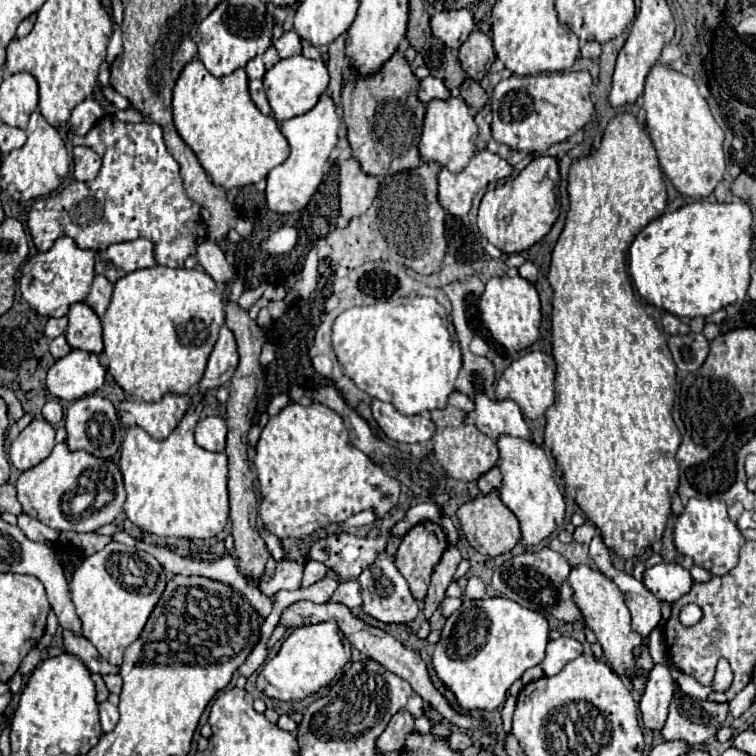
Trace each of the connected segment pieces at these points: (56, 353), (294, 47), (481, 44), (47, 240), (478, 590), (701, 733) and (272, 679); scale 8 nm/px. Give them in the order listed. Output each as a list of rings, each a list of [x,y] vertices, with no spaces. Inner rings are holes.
[[[61,335],[61,337],[53,339],[53,341],[49,343],[49,349],[51,349],[53,359],[61,359],[61,357],[65,357],[65,355],[71,351],[71,347],[69,347],[69,343],[67,343],[65,335]]]
[[[289,31],[289,33],[283,33],[275,43],[273,47],[277,49],[279,57],[285,59],[285,57],[293,57],[293,55],[299,55],[301,53],[301,39],[295,31]]]
[[[473,31],[459,49],[459,61],[461,61],[463,71],[473,81],[481,81],[487,75],[491,63],[495,61],[491,39],[481,31]]]
[[[105,115],[105,117],[91,129],[89,135],[87,135],[87,137],[79,137],[79,139],[81,139],[79,145],[85,145],[85,147],[91,147],[93,151],[97,151],[97,153],[103,157],[103,167],[101,167],[99,175],[97,175],[93,181],[73,181],[73,183],[69,183],[63,191],[59,191],[59,193],[55,193],[55,195],[49,195],[49,197],[41,197],[41,199],[37,199],[37,201],[31,205],[29,215],[27,215],[27,227],[29,227],[29,231],[31,231],[31,237],[33,237],[35,247],[37,247],[39,251],[49,251],[49,249],[53,247],[53,243],[55,243],[59,237],[71,237],[71,239],[77,243],[79,249],[105,251],[105,249],[107,249],[109,245],[113,245],[113,243],[123,243],[123,241],[133,241],[133,239],[143,237],[143,239],[149,239],[149,241],[153,243],[153,255],[155,255],[157,265],[179,267],[179,269],[181,269],[183,263],[185,263],[185,259],[187,259],[189,255],[195,255],[195,251],[197,251],[197,239],[199,239],[199,243],[207,239],[207,227],[205,227],[205,223],[203,223],[203,219],[201,219],[201,205],[193,203],[193,201],[187,197],[185,189],[183,189],[183,179],[181,179],[181,173],[179,173],[179,163],[169,155],[169,151],[167,151],[167,147],[165,147],[165,143],[163,143],[163,131],[161,131],[161,127],[159,127],[157,123],[149,123],[149,121],[141,121],[141,123],[121,123],[121,121],[117,121],[113,115]]]
[[[471,577],[469,583],[467,583],[467,589],[465,589],[465,597],[467,599],[483,599],[485,597],[483,581],[477,579],[477,577]]]
[[[677,693],[669,705],[669,717],[661,735],[665,741],[685,741],[689,747],[707,745],[723,727],[727,717],[725,703],[709,703]]]
[[[325,621],[317,625],[305,625],[293,629],[293,633],[283,641],[281,651],[265,663],[257,675],[257,689],[269,699],[277,701],[301,701],[315,695],[341,671],[341,667],[351,659],[351,645],[341,635],[337,623]]]

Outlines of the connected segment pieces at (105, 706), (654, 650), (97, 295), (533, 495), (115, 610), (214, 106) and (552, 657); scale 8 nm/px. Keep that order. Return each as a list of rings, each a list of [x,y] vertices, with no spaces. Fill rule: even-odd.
[[[109,701],[99,703],[99,721],[101,721],[101,729],[103,729],[105,733],[109,733],[109,731],[117,725],[117,721],[119,721],[119,711],[117,711],[117,707],[111,705]]]
[[[658,627],[650,633],[648,648],[654,663],[656,664],[667,663],[668,654],[664,643],[662,628]]]
[[[97,275],[95,279],[93,279],[93,285],[91,285],[91,293],[89,293],[89,297],[87,297],[87,305],[101,317],[103,313],[105,313],[105,309],[109,307],[109,301],[111,301],[111,293],[113,293],[113,285],[105,279],[105,277],[101,277],[101,275]]]
[[[503,435],[497,439],[499,445],[499,469],[503,473],[501,501],[515,513],[521,525],[521,545],[533,547],[547,539],[565,523],[565,499],[553,481],[551,465],[547,455],[535,443],[525,443],[523,439]]]
[[[111,541],[103,551],[89,555],[77,567],[71,579],[71,599],[77,609],[77,617],[81,619],[81,625],[83,625],[83,637],[89,639],[97,647],[99,655],[107,659],[111,665],[121,665],[125,649],[141,635],[153,607],[157,605],[157,601],[161,599],[165,591],[165,585],[167,585],[165,571],[151,553]]]
[[[193,59],[181,71],[181,77],[173,89],[173,121],[181,139],[193,149],[211,181],[225,189],[257,185],[273,167],[281,165],[289,157],[289,143],[281,135],[275,119],[265,117],[251,101],[247,91],[247,75],[243,69],[237,69],[227,77],[213,77],[199,59]]]
[[[573,637],[553,639],[547,645],[547,655],[545,655],[541,667],[543,667],[545,675],[557,675],[569,661],[577,659],[581,653],[583,653],[583,647]]]

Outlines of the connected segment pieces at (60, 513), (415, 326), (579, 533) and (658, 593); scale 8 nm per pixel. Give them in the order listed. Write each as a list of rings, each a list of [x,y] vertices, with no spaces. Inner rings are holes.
[[[65,443],[55,445],[51,455],[37,467],[23,471],[15,487],[23,511],[29,517],[57,531],[73,531],[73,533],[97,531],[101,525],[111,523],[123,511],[125,503],[125,489],[117,463],[115,461],[105,463],[103,459],[93,459],[93,455],[85,455],[85,451],[71,453],[65,447]],[[101,479],[105,487],[113,493],[113,501],[109,501],[101,509],[95,509],[93,503],[97,495],[97,483],[101,483]]]
[[[401,297],[389,303],[353,307],[343,311],[333,325],[333,351],[345,375],[373,399],[391,403],[401,415],[443,409],[461,369],[461,347],[453,323],[433,297]]]
[[[583,523],[581,527],[575,529],[573,533],[573,539],[579,541],[579,543],[589,543],[593,539],[593,535],[597,533],[597,527],[593,523]]]
[[[661,563],[645,569],[643,585],[661,601],[673,603],[681,595],[685,595],[691,587],[693,579],[687,569],[677,563]]]

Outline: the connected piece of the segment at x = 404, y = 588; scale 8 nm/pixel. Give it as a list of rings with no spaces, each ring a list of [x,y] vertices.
[[[381,553],[379,559],[359,575],[359,583],[361,583],[361,595],[363,595],[363,611],[367,615],[375,617],[377,621],[381,621],[381,623],[409,623],[417,617],[417,613],[419,613],[417,601],[413,599],[407,581],[397,571],[393,557],[389,553]]]

